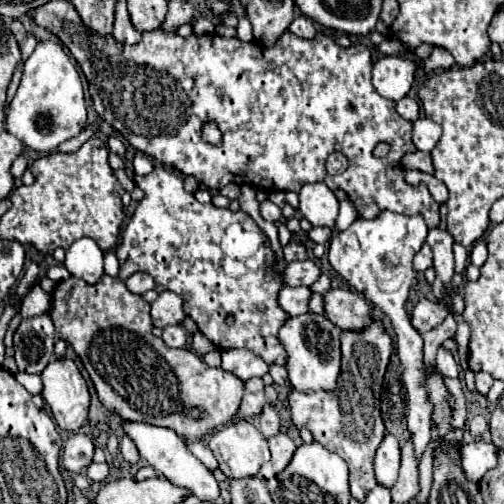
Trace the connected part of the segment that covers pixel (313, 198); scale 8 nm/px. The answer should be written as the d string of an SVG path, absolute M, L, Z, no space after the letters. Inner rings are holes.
M304 184L298 196L300 212L312 226L336 226L338 200L326 184Z

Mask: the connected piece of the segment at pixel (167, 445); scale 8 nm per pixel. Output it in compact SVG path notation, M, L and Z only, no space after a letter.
M122 422L124 434L136 444L140 456L154 468L158 470L162 476L166 476L172 484L182 486L186 490L190 490L194 496L198 496L200 500L214 500L220 496L220 488L216 478L210 474L210 470L186 448L186 442L170 428L160 428L160 426L152 426L152 424L142 424L142 422Z

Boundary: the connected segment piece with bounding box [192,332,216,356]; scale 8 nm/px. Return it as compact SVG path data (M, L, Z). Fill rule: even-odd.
M200 332L194 334L194 342L192 342L192 346L194 346L194 350L196 350L200 356L204 356L204 354L216 350L214 344L210 344L210 340L206 340L206 336L202 336Z

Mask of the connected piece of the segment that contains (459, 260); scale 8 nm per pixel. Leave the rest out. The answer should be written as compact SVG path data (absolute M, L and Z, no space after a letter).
M454 244L454 258L456 258L456 272L464 272L466 260L468 260L468 250L462 244Z

